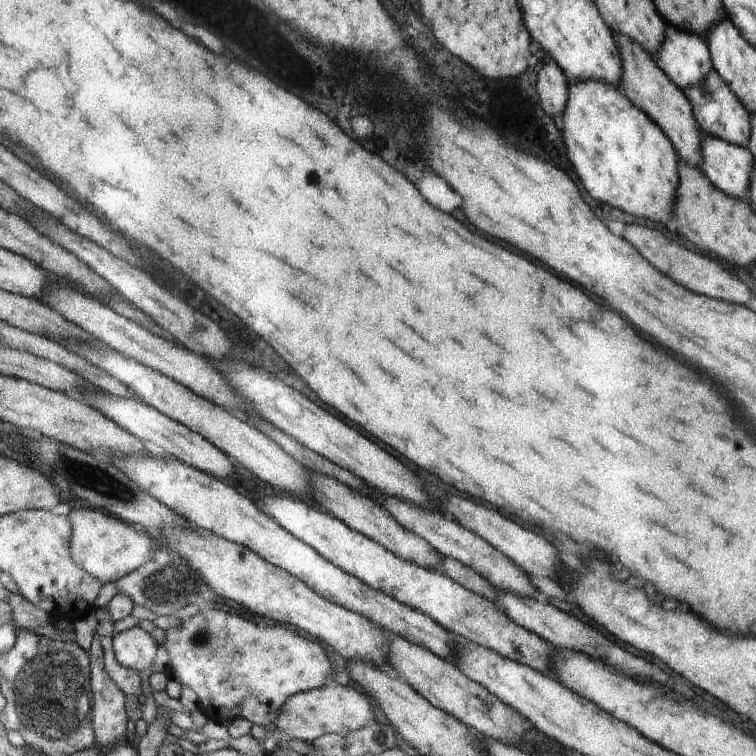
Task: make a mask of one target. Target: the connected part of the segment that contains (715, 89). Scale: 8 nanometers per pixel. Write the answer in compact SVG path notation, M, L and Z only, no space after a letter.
M712 68L705 80L693 87L685 88L685 95L692 104L697 124L704 133L714 135L730 144L746 147L751 135L751 113L738 100L736 93L726 81Z

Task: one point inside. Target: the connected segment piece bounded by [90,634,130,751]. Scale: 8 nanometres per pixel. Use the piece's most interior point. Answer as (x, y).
(111, 721)

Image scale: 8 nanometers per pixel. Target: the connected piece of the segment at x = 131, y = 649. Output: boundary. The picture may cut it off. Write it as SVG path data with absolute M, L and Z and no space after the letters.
M138 626L122 631L115 636L115 651L118 660L129 669L139 670L140 672L146 672L147 670L150 675L154 673L150 670L154 666L154 660L158 656L160 646L161 644L156 642L156 638L152 636L150 631L147 632L144 628Z

